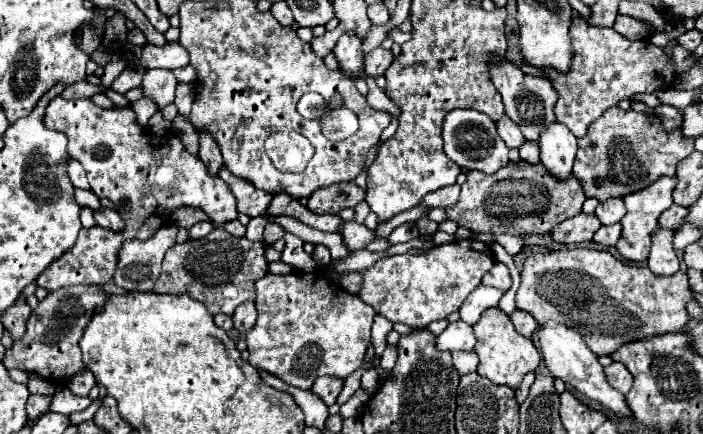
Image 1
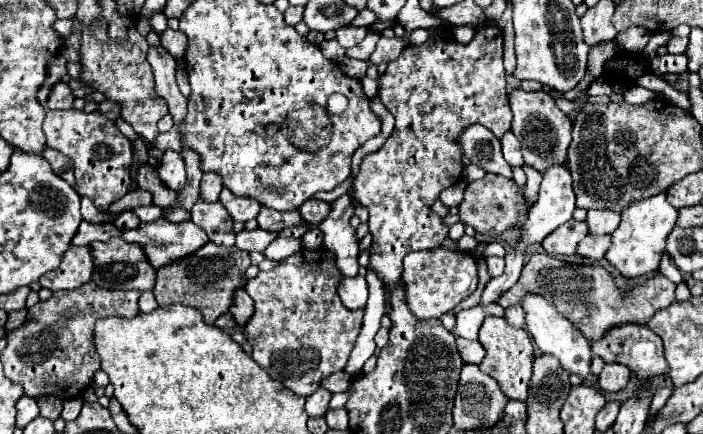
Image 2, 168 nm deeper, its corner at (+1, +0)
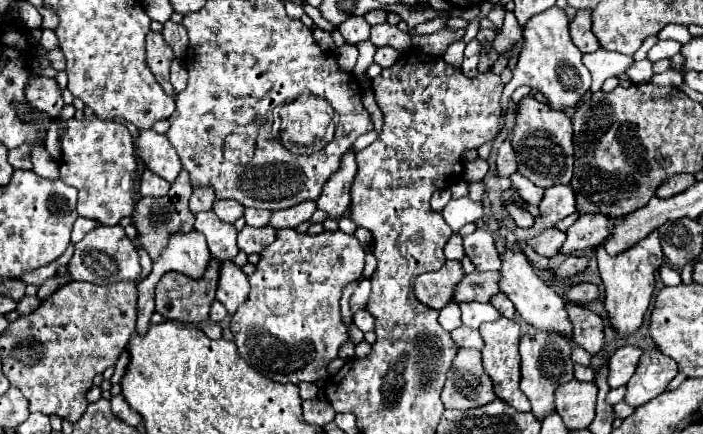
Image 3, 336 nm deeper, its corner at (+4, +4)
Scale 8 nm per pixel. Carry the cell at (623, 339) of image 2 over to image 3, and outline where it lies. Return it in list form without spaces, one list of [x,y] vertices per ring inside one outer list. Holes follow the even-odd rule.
[[[566,303],[566,311],[572,323],[572,341],[592,355],[598,353],[604,341],[602,319],[594,311],[574,303]]]

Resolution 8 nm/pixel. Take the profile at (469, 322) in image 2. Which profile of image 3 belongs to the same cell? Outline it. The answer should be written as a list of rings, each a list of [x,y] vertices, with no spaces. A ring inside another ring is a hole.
[[[476,301],[460,303],[460,311],[462,311],[462,323],[472,329],[478,329],[486,321],[500,319],[500,313],[490,303],[476,303]]]

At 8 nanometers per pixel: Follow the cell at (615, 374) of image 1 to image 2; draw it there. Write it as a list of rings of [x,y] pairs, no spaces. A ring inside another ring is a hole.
[[[605,365],[599,373],[601,391],[621,391],[627,387],[631,371],[625,365]]]

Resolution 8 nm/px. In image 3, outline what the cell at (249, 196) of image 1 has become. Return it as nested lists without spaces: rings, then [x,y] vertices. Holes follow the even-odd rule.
[[[214,201],[214,213],[226,223],[234,223],[244,215],[244,207],[236,201]]]

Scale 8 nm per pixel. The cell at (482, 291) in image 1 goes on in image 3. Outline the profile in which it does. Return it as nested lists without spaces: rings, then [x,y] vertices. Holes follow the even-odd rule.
[[[556,185],[556,187],[550,187],[546,189],[546,195],[540,203],[540,211],[542,211],[542,217],[536,219],[536,225],[532,229],[516,229],[514,235],[520,237],[520,241],[528,241],[530,237],[542,233],[544,229],[550,229],[556,221],[572,215],[572,213],[578,213],[576,211],[576,197],[574,197],[574,191],[572,187],[562,187],[562,185]]]

